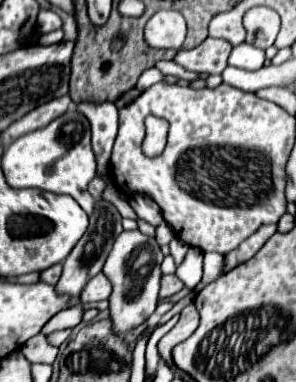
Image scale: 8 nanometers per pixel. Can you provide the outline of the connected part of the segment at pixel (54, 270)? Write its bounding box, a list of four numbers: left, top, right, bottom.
[40,263,62,285]

